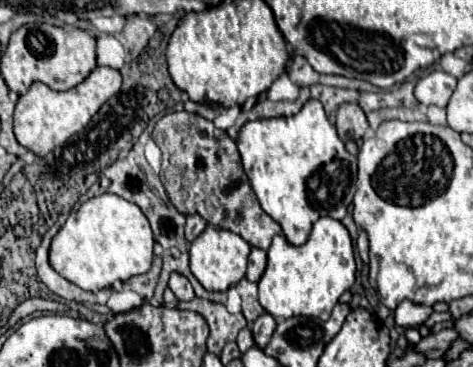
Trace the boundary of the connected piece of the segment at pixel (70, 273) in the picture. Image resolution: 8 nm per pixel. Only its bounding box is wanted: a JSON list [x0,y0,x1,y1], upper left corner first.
[50,193,154,291]

